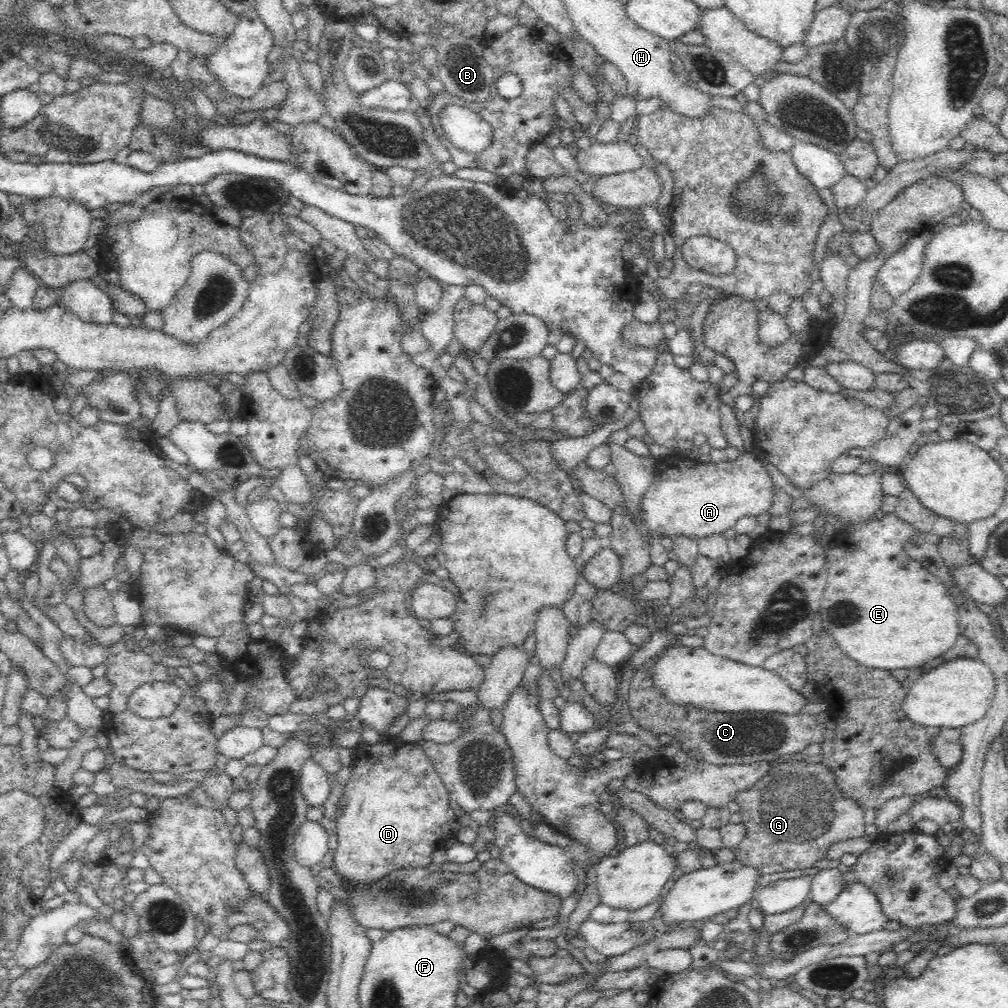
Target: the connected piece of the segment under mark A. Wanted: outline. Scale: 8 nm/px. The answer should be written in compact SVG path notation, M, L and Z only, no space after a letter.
M660 452L648 492L642 499L644 521L654 536L676 534L692 539L706 536L732 535L738 520L757 518L769 512L780 488L753 453L746 453L734 462L700 464L676 453Z

